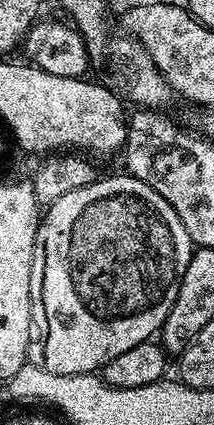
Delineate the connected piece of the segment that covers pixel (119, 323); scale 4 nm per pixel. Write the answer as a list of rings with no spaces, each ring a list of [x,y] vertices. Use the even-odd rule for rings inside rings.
[[[129,174],[121,175],[110,176],[107,180],[95,179],[94,183],[80,190],[72,190],[56,198],[56,202],[49,204],[41,217],[30,263],[30,345],[26,348],[26,354],[29,363],[52,374],[97,373],[108,362],[112,362],[112,358],[124,354],[124,350],[132,350],[132,346],[151,339],[161,329],[168,310],[172,310],[172,302],[176,302],[178,293],[178,282],[184,270],[188,270],[192,241],[176,210],[172,210],[172,206],[168,206],[168,202],[164,202],[164,198],[156,194],[156,190],[152,190],[152,186],[148,186],[146,181],[137,180]]]

